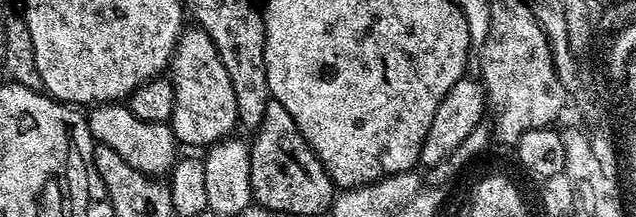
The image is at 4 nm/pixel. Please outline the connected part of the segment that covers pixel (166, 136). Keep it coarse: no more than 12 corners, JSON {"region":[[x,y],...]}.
{"region":[[121,102],[91,106],[88,131],[132,169],[165,176],[176,162],[166,123]]}

